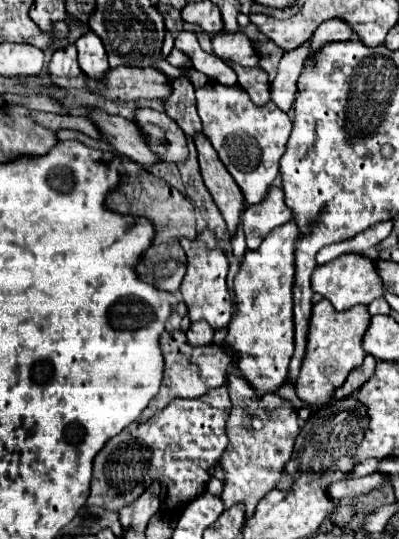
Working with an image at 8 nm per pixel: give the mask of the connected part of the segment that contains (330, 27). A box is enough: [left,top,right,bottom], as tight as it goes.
[311,19,357,55]

